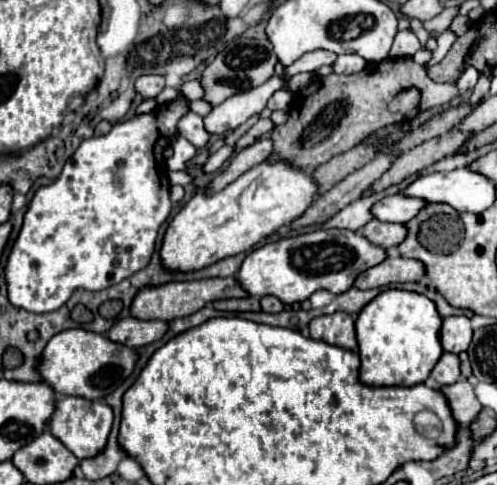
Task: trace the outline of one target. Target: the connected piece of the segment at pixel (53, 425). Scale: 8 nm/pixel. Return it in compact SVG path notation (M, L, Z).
M59 397L55 405L55 413L49 421L49 431L77 457L77 459L93 459L105 447L113 427L113 409L103 399L83 399L83 397Z

